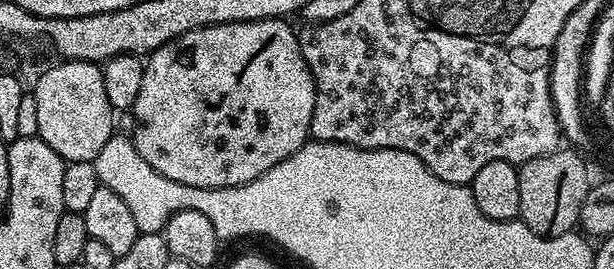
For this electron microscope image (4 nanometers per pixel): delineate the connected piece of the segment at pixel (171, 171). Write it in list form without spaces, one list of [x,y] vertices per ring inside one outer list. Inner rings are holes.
[[[270,17],[260,21],[242,21],[241,23],[225,23],[210,25],[204,29],[194,29],[161,47],[157,47],[146,58],[143,70],[145,79],[141,79],[141,91],[137,95],[137,103],[133,110],[135,116],[135,133],[133,140],[141,159],[153,167],[165,179],[173,179],[173,183],[181,183],[198,189],[224,189],[234,185],[244,185],[257,179],[269,167],[289,159],[302,145],[306,145],[311,137],[311,120],[315,106],[315,80],[301,55],[299,33],[291,30],[290,20],[282,17]]]

